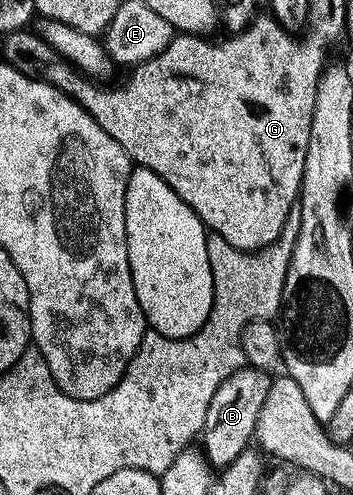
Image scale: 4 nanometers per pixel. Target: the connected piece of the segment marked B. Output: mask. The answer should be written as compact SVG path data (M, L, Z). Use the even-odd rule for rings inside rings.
M245 369L230 376L222 389L214 393L214 401L210 401L210 413L206 413L202 436L202 451L213 468L228 467L253 446L258 417L262 417L262 409L270 397L273 382L273 376L267 371Z

